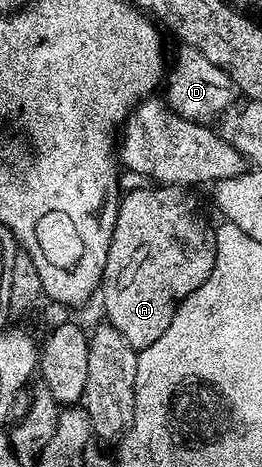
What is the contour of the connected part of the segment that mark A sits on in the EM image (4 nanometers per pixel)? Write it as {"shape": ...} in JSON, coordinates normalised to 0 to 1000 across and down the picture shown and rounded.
{"shape":[[[565,396],[580,400],[527,400],[515,409],[496,409],[462,420],[450,437],[450,463],[443,465],[443,482],[435,484],[435,505],[427,507],[427,525],[412,533],[412,559],[405,574],[389,587],[389,612],[382,617],[382,640],[389,632],[389,657],[405,664],[416,698],[439,700],[447,709],[473,722],[473,730],[489,730],[519,747],[557,745],[607,722],[626,722],[626,704],[649,700],[656,679],[672,670],[679,651],[695,649],[748,619],[763,619],[763,610],[779,610],[779,602],[794,602],[794,593],[817,574],[817,497],[805,480],[786,480],[779,463],[756,454],[756,435],[721,418],[729,413],[706,398],[637,398],[637,396]]]}

